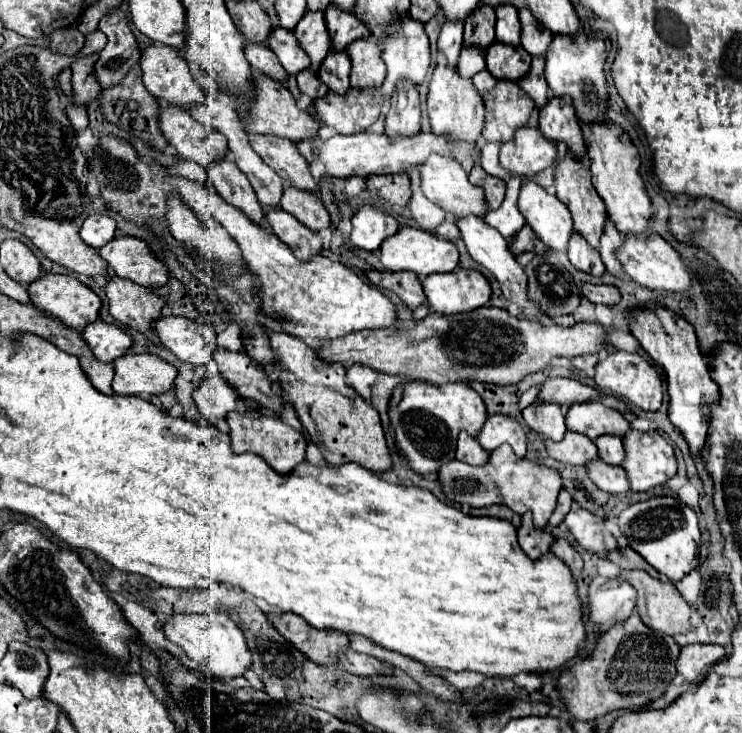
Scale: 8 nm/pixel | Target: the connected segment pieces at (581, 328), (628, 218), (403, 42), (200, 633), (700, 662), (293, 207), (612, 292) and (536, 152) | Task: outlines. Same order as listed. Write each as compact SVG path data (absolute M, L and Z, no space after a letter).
M480 306L468 314L428 314L416 328L412 330L362 330L356 334L346 334L344 338L334 338L332 342L324 342L318 348L318 358L328 362L340 362L344 368L350 368L352 364L362 364L372 370L384 372L384 374L396 374L410 380L424 380L430 384L444 384L444 382L484 382L484 384L518 384L528 374L544 370L554 356L582 356L582 354L594 354L604 350L604 344L600 342L600 334L604 334L604 328L598 324L580 322L574 328L562 328L558 324L540 324L530 320L520 320L510 316L504 308L496 306Z
M606 120L604 126L588 126L588 130L590 136L586 138L586 156L590 160L592 184L600 194L600 198L604 200L610 220L622 234L646 232L652 214L652 204L646 194L644 182L638 174L640 168L638 148L632 144L626 130L622 130L610 120Z
M404 18L404 22L400 22L400 34L396 34L392 42L384 42L382 60L388 66L386 80L380 86L386 98L394 94L396 82L402 78L420 84L430 66L430 48L424 24L414 18Z
M178 614L172 616L174 624L164 628L164 634L170 642L180 644L186 654L200 664L200 670L206 676L218 678L218 680L230 680L244 676L252 666L252 654L248 650L248 644L244 640L242 630L224 614Z
M688 644L680 650L676 660L678 672L684 676L686 682L696 682L696 678L712 668L718 660L724 658L724 648L716 644Z
M286 188L280 208L288 214L292 214L296 220L300 220L310 230L318 232L324 228L330 228L330 214L324 208L322 200L310 192L298 190L298 188Z
M582 284L582 294L594 302L594 304L606 304L606 306L614 306L620 302L620 292L614 286L606 286L606 284Z
M524 126L516 130L512 142L502 144L500 164L524 178L552 166L556 160L556 142L546 140L538 128Z

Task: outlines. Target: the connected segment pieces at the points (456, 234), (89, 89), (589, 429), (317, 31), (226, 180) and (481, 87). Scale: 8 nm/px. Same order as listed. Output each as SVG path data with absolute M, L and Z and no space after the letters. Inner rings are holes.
M446 218L446 220L436 228L436 234L442 236L442 238L446 238L446 240L450 240L450 242L454 242L454 240L460 238L460 230L458 230L458 226L456 226L450 218Z
M98 54L84 56L72 64L72 86L74 86L76 104L88 104L100 94L100 84L96 82L96 76L92 74L94 62L98 62Z
M582 402L568 408L566 414L568 430L586 434L590 440L596 440L602 434L624 436L630 428L628 420L614 408L608 408L600 402Z
M304 14L294 30L300 46L312 60L312 70L318 70L326 54L330 52L328 30L324 30L324 14Z
M230 158L218 160L208 170L210 182L216 186L218 194L232 204L234 208L242 210L254 224L264 224L264 210L256 202L256 194L248 182L248 178L238 170L238 166Z
M484 68L482 72L478 72L478 74L472 78L472 82L476 84L476 90L478 90L480 94L486 94L490 88L496 86L496 78L492 78L486 68Z

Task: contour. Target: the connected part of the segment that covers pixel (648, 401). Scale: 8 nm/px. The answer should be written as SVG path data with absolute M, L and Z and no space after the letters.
M614 352L608 358L600 360L596 366L596 386L604 394L612 394L628 404L640 406L644 410L656 412L662 406L664 400L664 388L662 388L662 376L654 364L650 364L646 358L640 354L630 354L630 352Z

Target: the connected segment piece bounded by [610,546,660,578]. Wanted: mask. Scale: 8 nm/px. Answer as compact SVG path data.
M626 546L622 552L620 552L620 550L618 550L618 552L612 552L610 558L612 558L616 564L620 564L624 570L626 570L626 568L630 568L630 570L642 568L642 570L646 570L650 576L660 578L660 574L658 574L652 566L648 566L648 562L644 562L644 558L640 558L640 554L636 554L630 546Z

